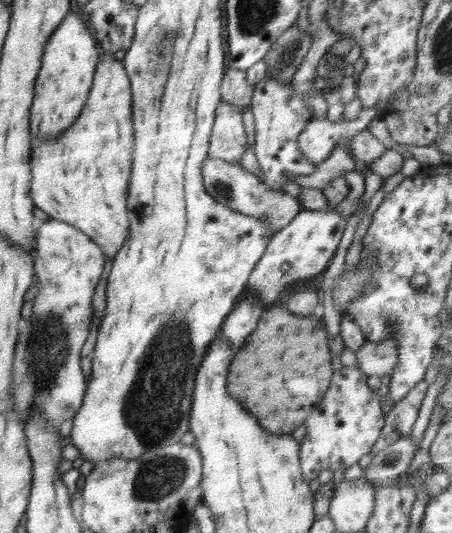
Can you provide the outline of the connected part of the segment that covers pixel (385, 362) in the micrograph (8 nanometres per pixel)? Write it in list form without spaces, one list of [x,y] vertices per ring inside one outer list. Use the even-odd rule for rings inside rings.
[[[393,339],[387,341],[365,342],[355,357],[357,366],[363,370],[363,373],[383,377],[389,375],[397,366],[397,343]]]

